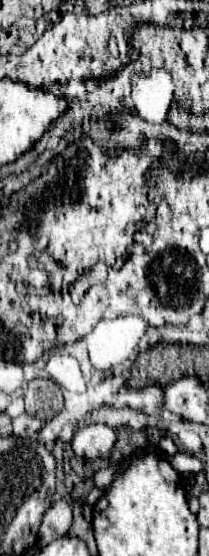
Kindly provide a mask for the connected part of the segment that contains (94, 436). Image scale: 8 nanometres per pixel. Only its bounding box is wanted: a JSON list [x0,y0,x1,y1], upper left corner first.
[72,425,116,459]

